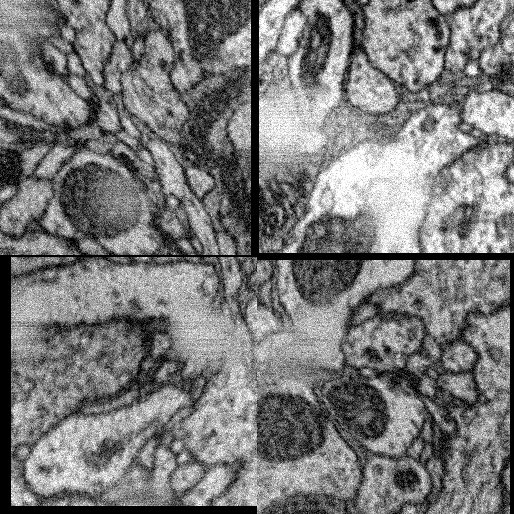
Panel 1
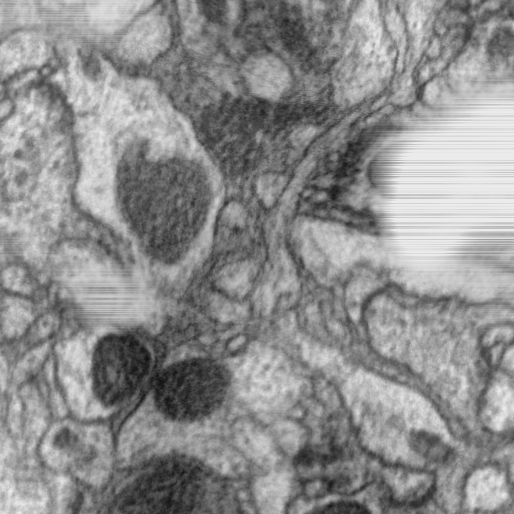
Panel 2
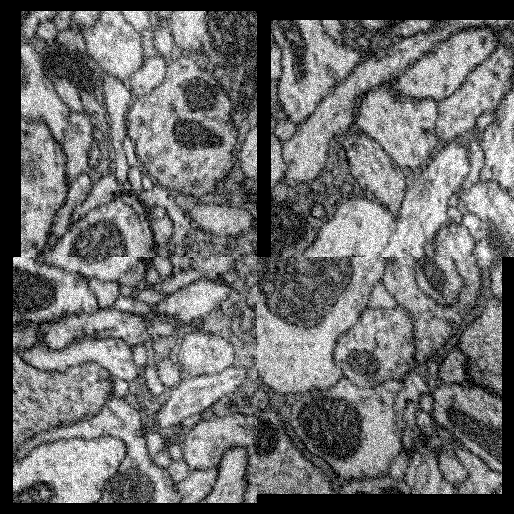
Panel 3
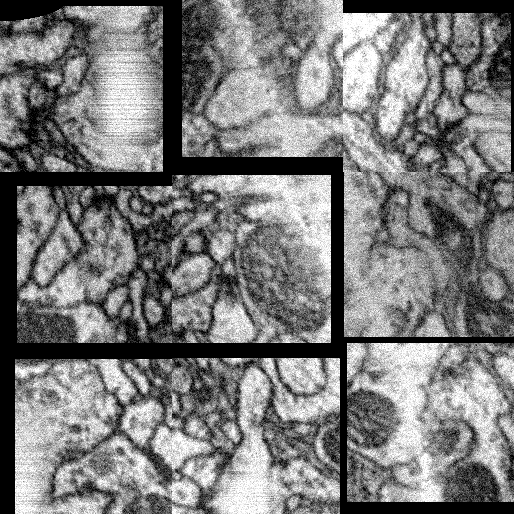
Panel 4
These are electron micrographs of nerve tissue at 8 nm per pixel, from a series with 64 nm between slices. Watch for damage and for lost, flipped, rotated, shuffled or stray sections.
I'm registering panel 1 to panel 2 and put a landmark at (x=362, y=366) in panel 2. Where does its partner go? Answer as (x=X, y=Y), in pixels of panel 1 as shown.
(x=133, y=405)

